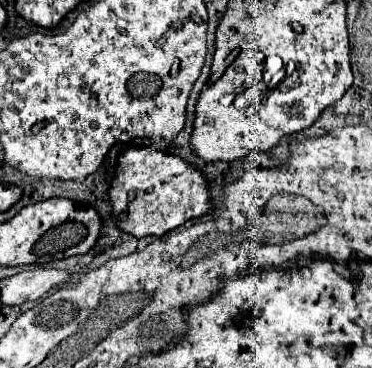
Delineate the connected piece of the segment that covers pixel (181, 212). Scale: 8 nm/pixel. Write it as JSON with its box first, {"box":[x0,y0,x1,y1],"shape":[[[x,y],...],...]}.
{"box":[107,148,211,240],"shape":[[[129,148],[123,152],[117,160],[115,178],[111,180],[107,196],[113,206],[111,216],[117,228],[137,240],[145,236],[163,236],[183,226],[187,220],[211,212],[205,176],[179,156],[155,148]]]}

